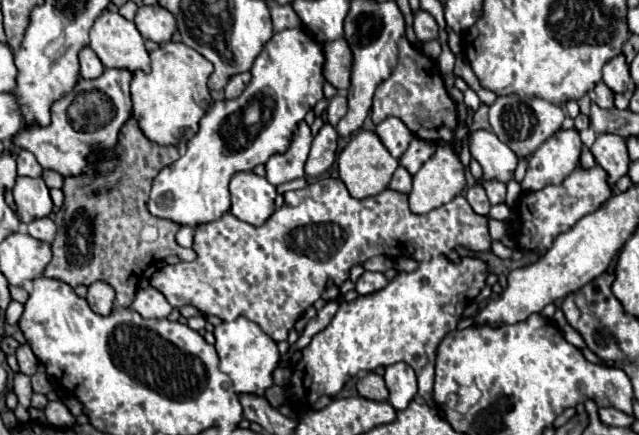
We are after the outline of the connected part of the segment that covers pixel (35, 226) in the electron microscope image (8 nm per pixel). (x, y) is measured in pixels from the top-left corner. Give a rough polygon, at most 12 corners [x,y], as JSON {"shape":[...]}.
{"shape":[[38,218],[26,226],[36,240],[52,244],[56,224],[50,218]]}

